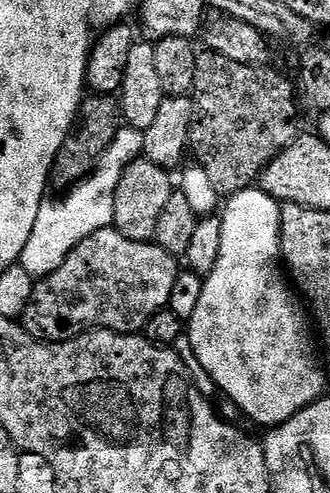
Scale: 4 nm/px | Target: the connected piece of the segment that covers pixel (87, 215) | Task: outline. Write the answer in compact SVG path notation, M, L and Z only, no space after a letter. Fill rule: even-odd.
M120 126L118 133L115 134L109 145L109 149L105 149L105 153L95 164L95 170L82 183L75 184L62 197L55 197L59 199L44 198L43 202L39 204L36 220L32 223L32 231L29 232L28 239L24 242L24 249L17 262L23 274L30 275L36 280L46 279L63 264L65 257L78 243L85 241L85 237L93 237L93 233L108 230L112 226L114 194L117 193L118 182L121 181L122 174L125 173L127 166L140 158L143 148L143 134L144 132L137 131L134 127Z

